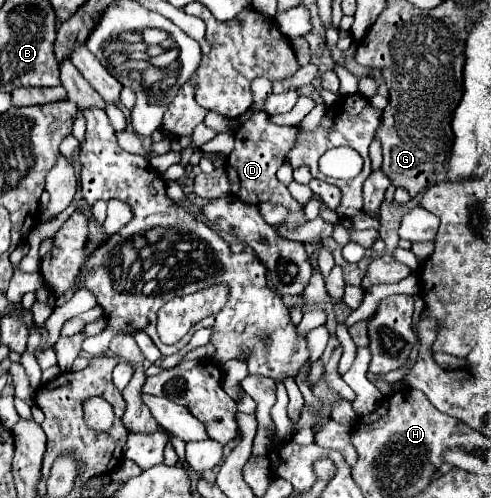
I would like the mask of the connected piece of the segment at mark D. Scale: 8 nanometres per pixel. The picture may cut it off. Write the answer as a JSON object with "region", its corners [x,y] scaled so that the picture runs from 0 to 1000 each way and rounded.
{"region":[[[515,227],[515,235],[487,251],[475,271],[479,271],[479,295],[462,315],[462,355],[475,376],[475,392],[503,408],[503,412],[532,412],[532,408],[552,408],[552,412],[576,412],[589,420],[585,440],[572,448],[580,460],[597,464],[609,452],[625,448],[621,436],[621,416],[589,388],[589,380],[560,355],[564,339],[576,331],[585,319],[585,307],[597,299],[605,283],[605,255],[572,255],[548,243],[544,227]]]}

